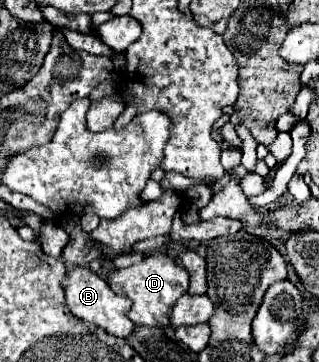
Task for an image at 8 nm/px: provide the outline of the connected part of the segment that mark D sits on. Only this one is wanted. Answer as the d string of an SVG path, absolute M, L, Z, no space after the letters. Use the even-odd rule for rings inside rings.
M155 251L155 253L147 255L141 263L135 263L123 271L121 269L109 271L107 283L117 295L125 295L127 299L131 299L133 305L131 305L127 317L135 325L147 325L147 327L161 327L163 329L163 327L169 327L169 311L171 311L173 303L181 295L187 293L189 275L171 257Z

